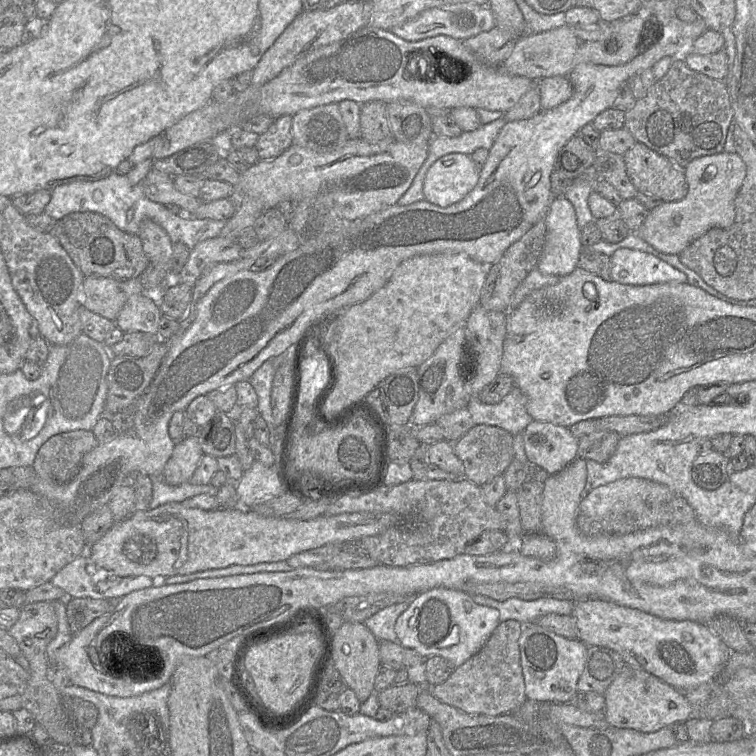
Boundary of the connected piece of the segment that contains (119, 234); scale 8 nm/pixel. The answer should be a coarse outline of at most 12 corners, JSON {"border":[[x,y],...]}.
{"border":[[100,213],[52,235],[84,277],[126,281],[150,263],[139,236]]}

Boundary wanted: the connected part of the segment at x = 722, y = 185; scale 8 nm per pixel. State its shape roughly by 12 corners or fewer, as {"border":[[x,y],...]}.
{"border":[[737,153],[692,160],[687,195],[654,208],[637,234],[679,255],[729,228],[746,176]]}

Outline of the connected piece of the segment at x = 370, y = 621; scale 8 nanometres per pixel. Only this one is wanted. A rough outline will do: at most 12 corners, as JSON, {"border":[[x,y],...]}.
{"border":[[415,597],[391,605],[364,625],[379,641],[398,642],[394,627]]}

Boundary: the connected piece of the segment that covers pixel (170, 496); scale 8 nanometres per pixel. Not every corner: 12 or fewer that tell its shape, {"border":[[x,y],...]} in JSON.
{"border":[[153,479],[149,509],[181,503],[200,494],[216,496],[210,483],[179,486]]}

